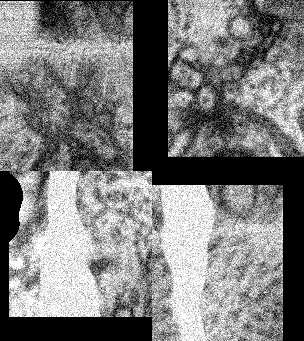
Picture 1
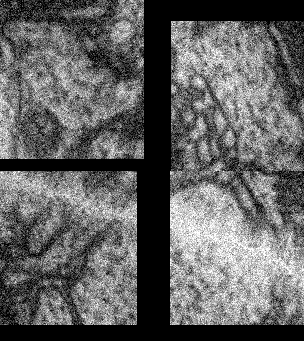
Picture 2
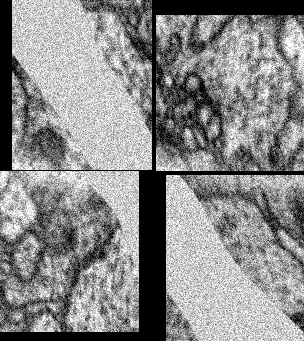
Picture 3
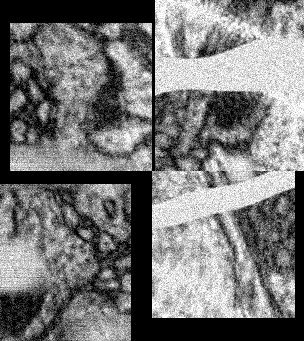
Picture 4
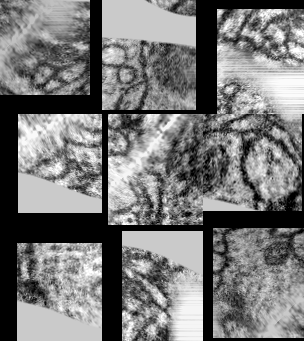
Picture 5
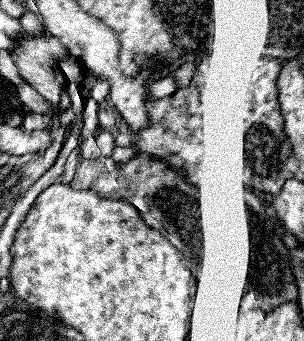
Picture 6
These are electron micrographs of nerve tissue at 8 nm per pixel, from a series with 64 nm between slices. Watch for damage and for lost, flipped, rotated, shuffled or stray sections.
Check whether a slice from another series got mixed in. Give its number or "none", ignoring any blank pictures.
5

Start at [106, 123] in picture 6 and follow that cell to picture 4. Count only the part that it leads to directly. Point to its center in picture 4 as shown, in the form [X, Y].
[18, 101]

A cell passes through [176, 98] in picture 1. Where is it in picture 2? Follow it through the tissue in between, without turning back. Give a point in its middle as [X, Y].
[201, 126]

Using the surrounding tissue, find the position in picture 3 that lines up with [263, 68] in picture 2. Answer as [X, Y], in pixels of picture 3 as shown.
[277, 47]

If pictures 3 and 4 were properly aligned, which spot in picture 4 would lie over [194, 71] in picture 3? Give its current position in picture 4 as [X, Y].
[20, 55]

